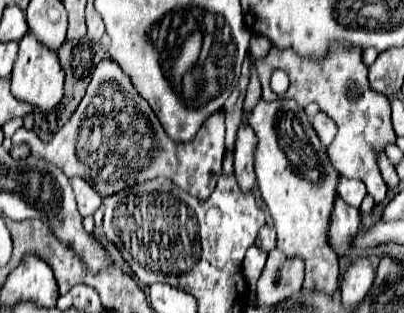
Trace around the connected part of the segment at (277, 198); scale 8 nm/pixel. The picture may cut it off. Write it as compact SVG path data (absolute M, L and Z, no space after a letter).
M277 99L259 103L249 111L249 127L257 135L255 147L255 173L257 187L277 229L277 247L287 255L299 255L305 261L305 291L333 293L339 281L337 253L327 241L329 213L333 209L333 197L337 195L339 173L329 165L325 147L313 131L305 111L295 101Z

